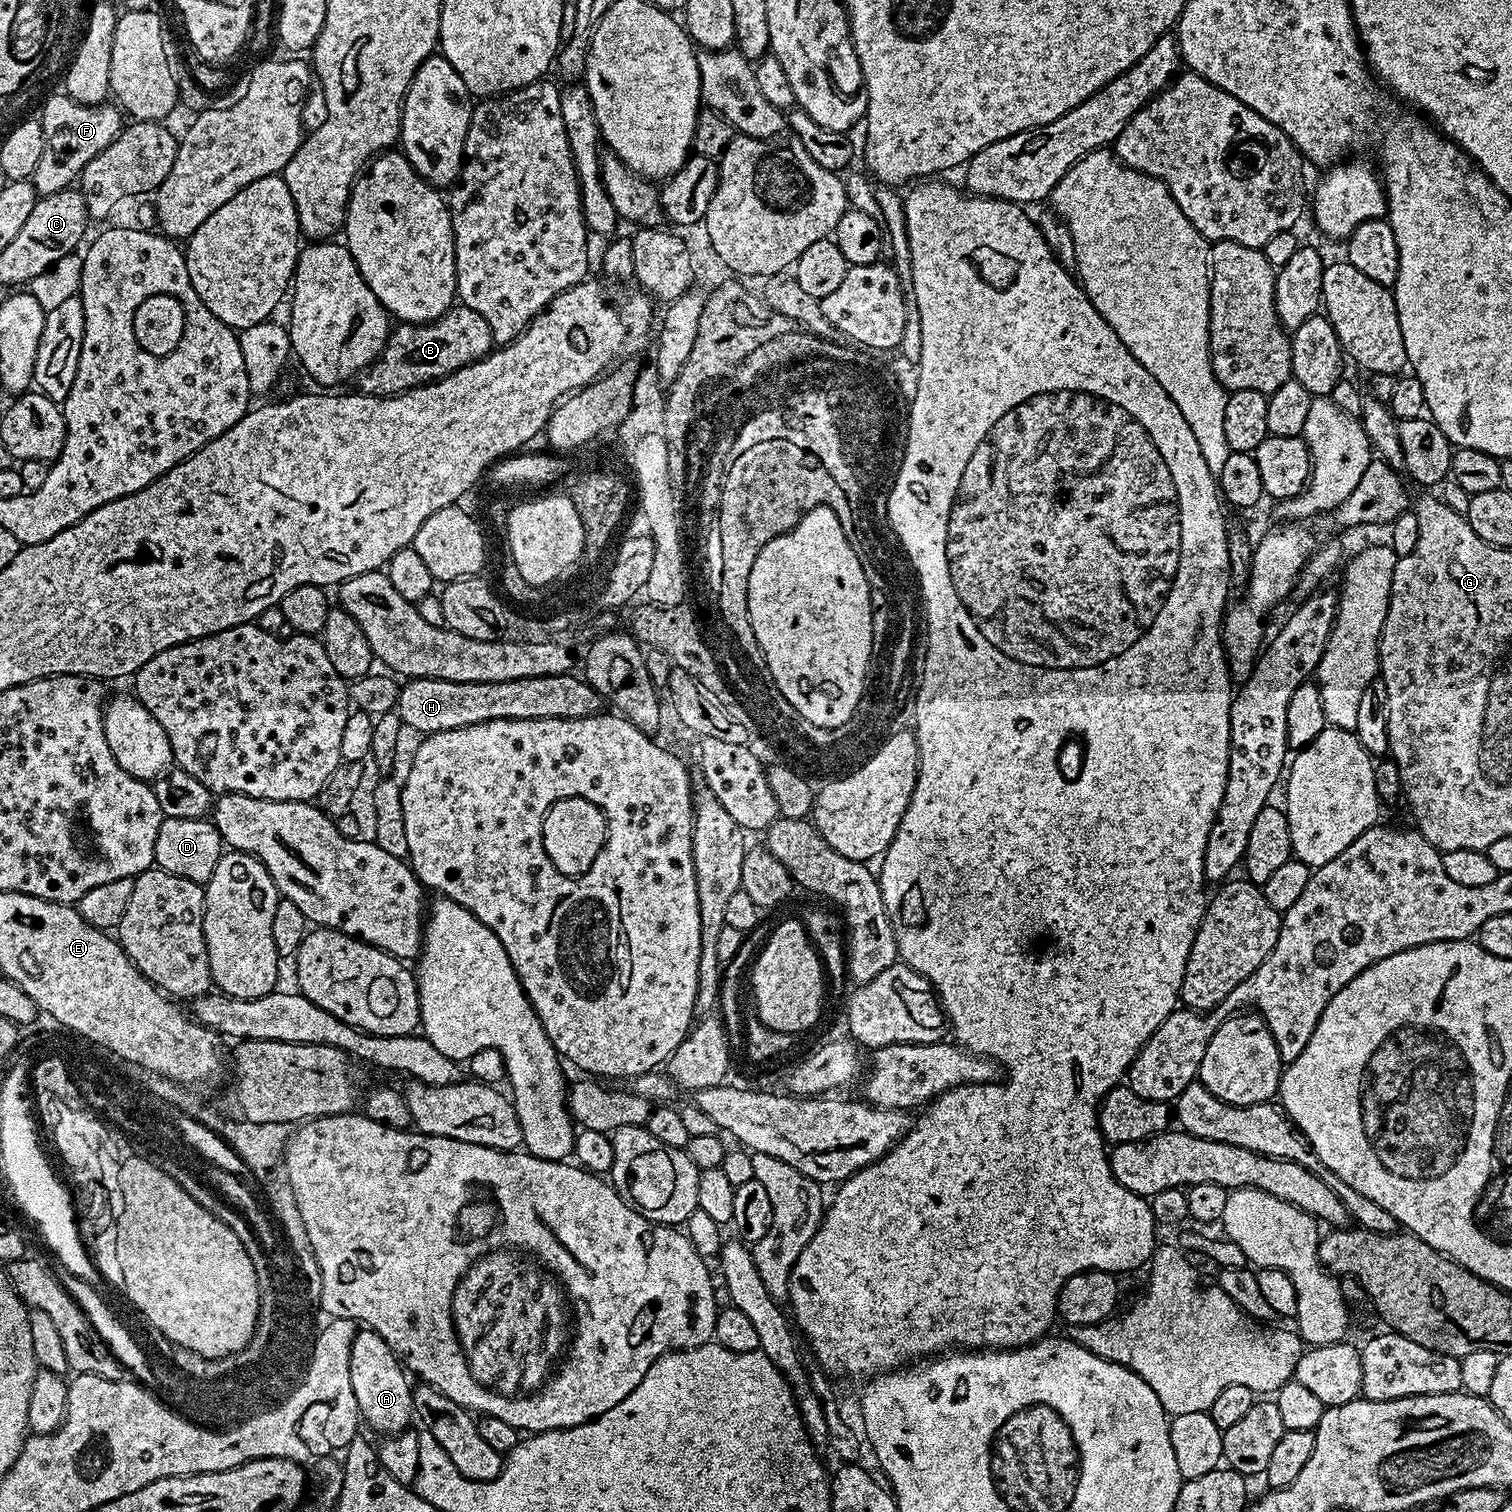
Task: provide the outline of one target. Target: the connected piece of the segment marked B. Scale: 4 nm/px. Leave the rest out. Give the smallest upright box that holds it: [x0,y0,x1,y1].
[355,303,494,396]

